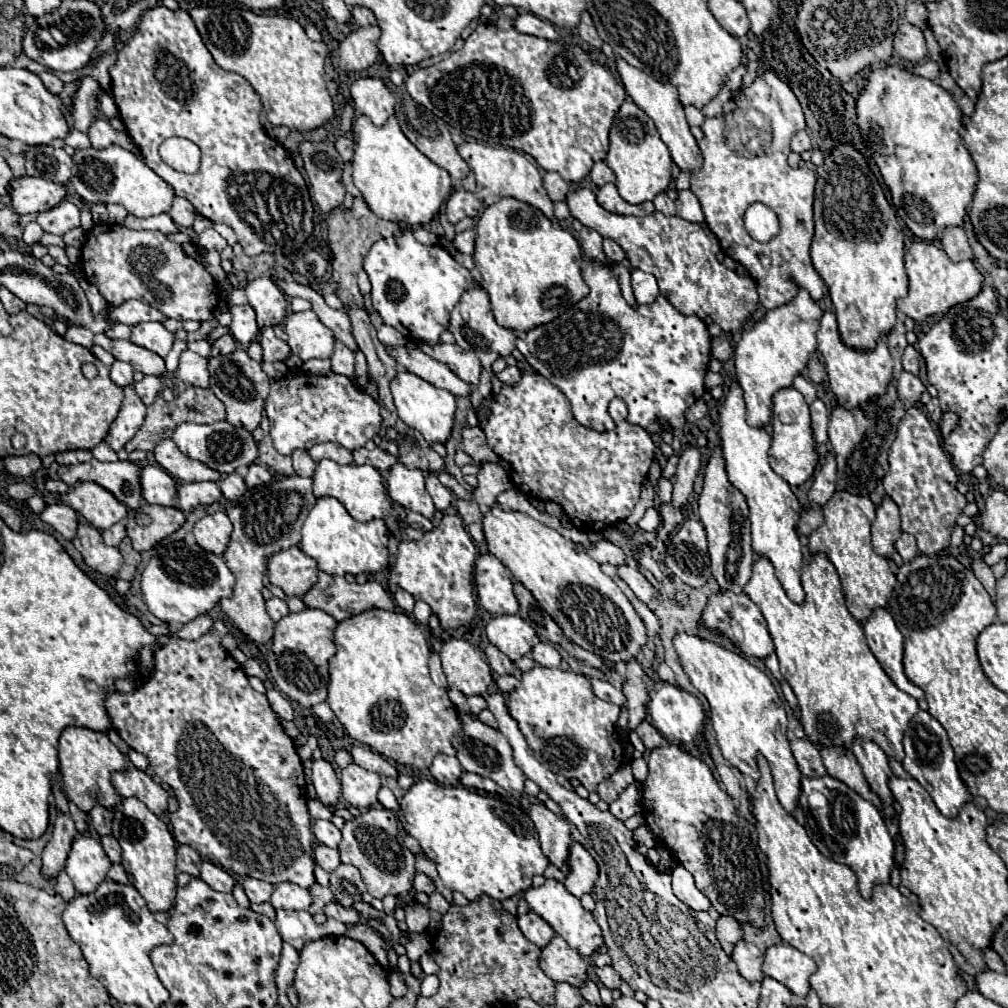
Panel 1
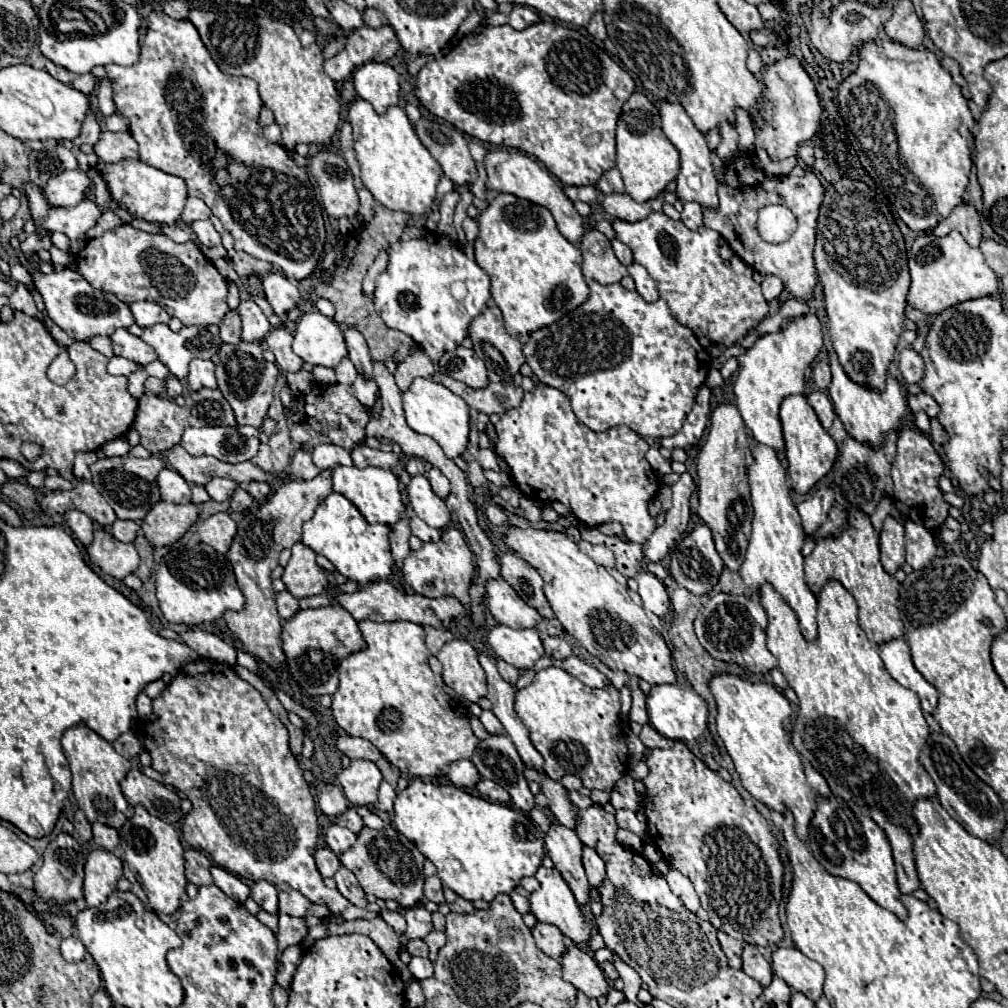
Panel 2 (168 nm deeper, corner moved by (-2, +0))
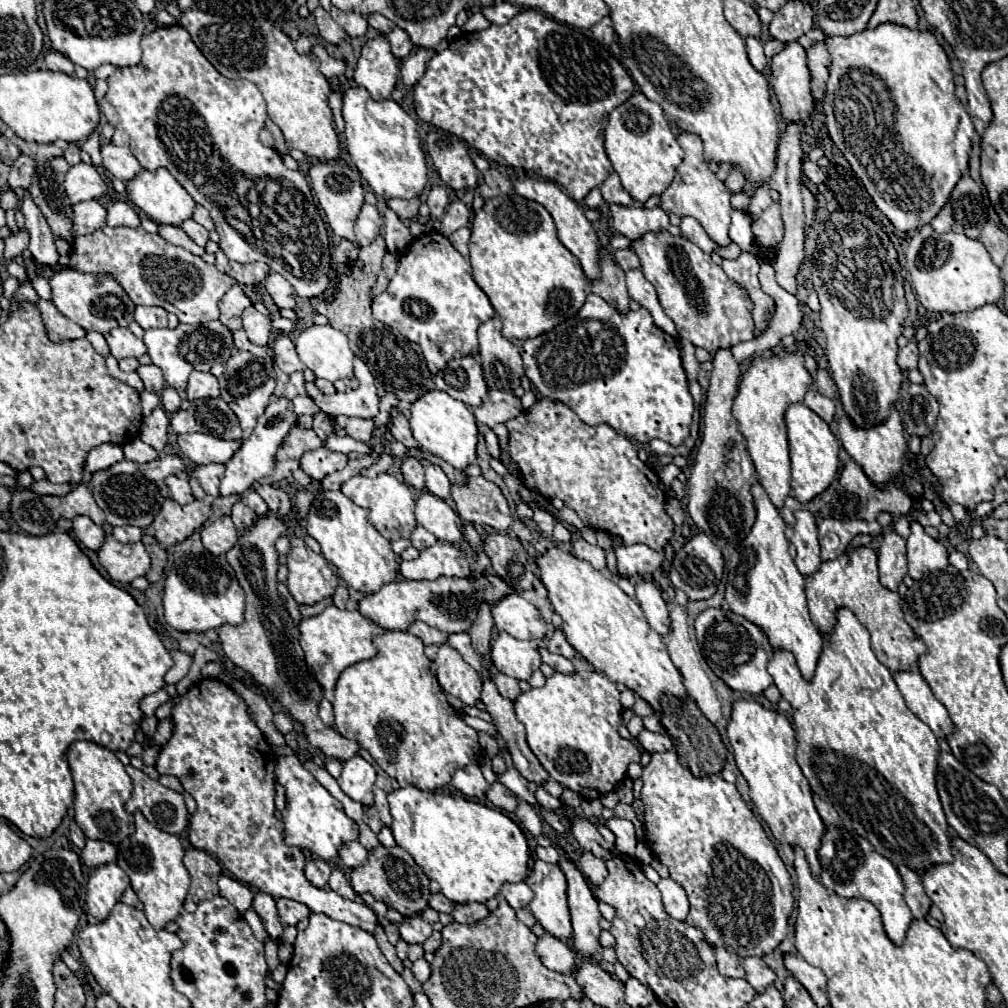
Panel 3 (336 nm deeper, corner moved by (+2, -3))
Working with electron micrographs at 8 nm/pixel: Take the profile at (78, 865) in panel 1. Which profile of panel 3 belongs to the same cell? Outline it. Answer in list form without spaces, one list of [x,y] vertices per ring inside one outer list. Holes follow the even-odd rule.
[[[116,863],[96,867],[88,877],[86,885],[88,915],[92,915],[98,921],[106,919],[110,909],[114,907],[114,903],[120,899],[128,885],[130,885],[128,875]]]

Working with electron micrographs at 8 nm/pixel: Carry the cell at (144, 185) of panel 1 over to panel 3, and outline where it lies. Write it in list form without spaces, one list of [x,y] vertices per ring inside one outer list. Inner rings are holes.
[[[156,169],[156,171],[140,171],[134,179],[126,181],[126,193],[132,205],[136,205],[146,217],[150,217],[158,225],[176,225],[184,223],[192,217],[192,211],[196,207],[194,199],[188,195],[188,191],[176,181],[176,177],[170,175],[170,171]]]

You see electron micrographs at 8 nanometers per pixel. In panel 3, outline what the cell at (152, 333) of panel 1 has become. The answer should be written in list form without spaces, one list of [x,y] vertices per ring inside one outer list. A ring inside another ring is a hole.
[[[212,321],[212,329],[206,329],[202,325],[184,325],[184,323],[180,323],[172,331],[170,329],[148,329],[144,333],[144,343],[148,347],[148,355],[152,357],[152,363],[162,369],[166,383],[174,387],[178,393],[186,389],[186,381],[192,369],[210,371],[214,363],[224,363],[236,351],[232,333],[220,321]]]

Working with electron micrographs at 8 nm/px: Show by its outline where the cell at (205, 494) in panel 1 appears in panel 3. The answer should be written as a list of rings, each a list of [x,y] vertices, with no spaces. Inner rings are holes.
[[[274,399],[266,413],[258,419],[258,425],[254,427],[252,435],[242,441],[242,447],[236,451],[236,455],[226,463],[226,473],[220,483],[220,495],[244,495],[256,481],[270,475],[274,471],[274,453],[280,447],[284,435],[292,429],[292,425],[298,421],[298,417],[292,411],[292,403],[288,399]]]

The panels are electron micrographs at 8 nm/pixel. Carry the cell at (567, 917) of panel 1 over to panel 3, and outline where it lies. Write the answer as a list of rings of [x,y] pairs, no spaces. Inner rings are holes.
[[[536,861],[526,877],[526,883],[534,891],[530,911],[546,933],[560,941],[572,937],[572,923],[566,903],[566,877],[558,865]]]

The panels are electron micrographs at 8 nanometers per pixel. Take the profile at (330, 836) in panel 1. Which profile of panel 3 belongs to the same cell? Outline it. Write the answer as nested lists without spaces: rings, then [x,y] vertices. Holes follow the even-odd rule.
[[[348,841],[348,843],[342,843],[342,845],[340,845],[338,855],[340,855],[342,863],[352,869],[352,867],[358,867],[358,865],[366,863],[368,851],[366,851],[358,841]]]

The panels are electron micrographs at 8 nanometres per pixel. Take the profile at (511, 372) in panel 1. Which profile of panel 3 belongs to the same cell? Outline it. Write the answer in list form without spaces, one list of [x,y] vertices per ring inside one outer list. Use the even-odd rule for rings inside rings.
[[[502,393],[502,395],[490,395],[484,399],[484,403],[480,407],[470,407],[472,415],[488,425],[494,427],[498,423],[504,423],[512,417],[516,417],[518,413],[522,413],[522,405],[520,405],[520,397],[516,397],[514,393]]]

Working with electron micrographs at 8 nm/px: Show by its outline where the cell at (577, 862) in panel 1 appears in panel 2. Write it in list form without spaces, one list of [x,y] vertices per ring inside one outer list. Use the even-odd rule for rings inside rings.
[[[584,846],[584,868],[586,868],[586,876],[592,888],[598,888],[602,884],[602,880],[606,878],[606,870],[604,870],[604,860],[588,846]]]

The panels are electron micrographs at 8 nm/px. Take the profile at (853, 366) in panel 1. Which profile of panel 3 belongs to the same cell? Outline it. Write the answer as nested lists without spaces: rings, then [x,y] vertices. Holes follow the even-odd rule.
[[[892,407],[890,417],[884,419],[884,423],[874,425],[874,427],[856,427],[856,423],[852,423],[852,419],[848,419],[848,415],[842,415],[838,419],[838,431],[840,431],[840,439],[842,439],[842,445],[848,451],[848,455],[864,469],[864,473],[876,485],[882,487],[898,477],[902,463],[904,463],[904,455],[906,455],[906,439],[904,439],[902,419],[896,411],[896,407]]]

